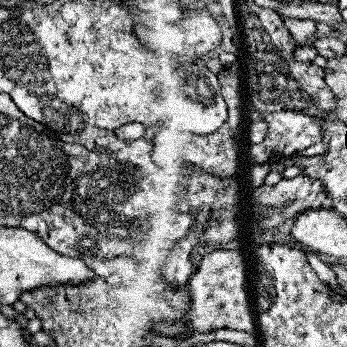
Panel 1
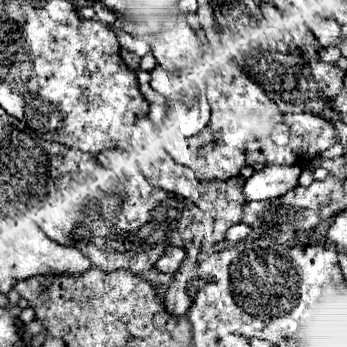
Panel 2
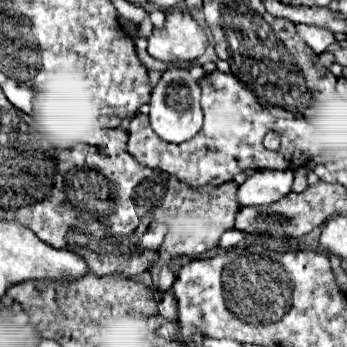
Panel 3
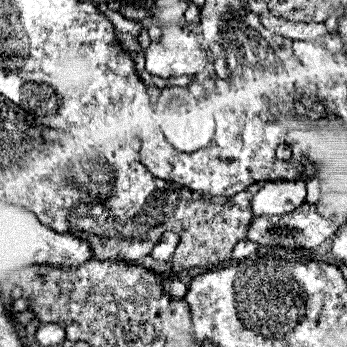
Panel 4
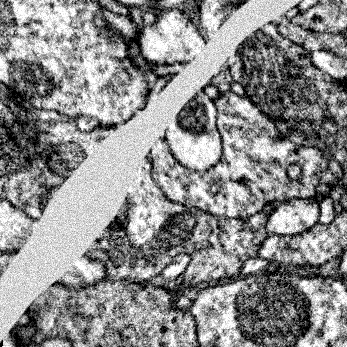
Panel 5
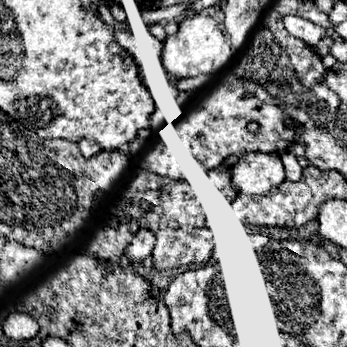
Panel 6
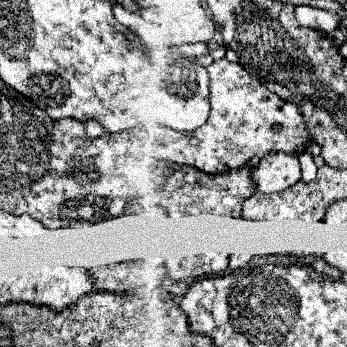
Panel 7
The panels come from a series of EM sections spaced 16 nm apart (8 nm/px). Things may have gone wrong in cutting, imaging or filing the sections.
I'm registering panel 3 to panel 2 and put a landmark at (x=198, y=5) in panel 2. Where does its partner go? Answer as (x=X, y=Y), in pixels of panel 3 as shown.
(x=204, y=2)

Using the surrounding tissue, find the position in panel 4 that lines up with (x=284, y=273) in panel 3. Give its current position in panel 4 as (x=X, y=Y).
(x=296, y=284)

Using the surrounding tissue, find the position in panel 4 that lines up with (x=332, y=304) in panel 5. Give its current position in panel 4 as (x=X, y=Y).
(x=328, y=292)

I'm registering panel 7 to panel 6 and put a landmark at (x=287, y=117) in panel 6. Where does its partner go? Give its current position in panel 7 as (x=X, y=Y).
(x=307, y=115)

